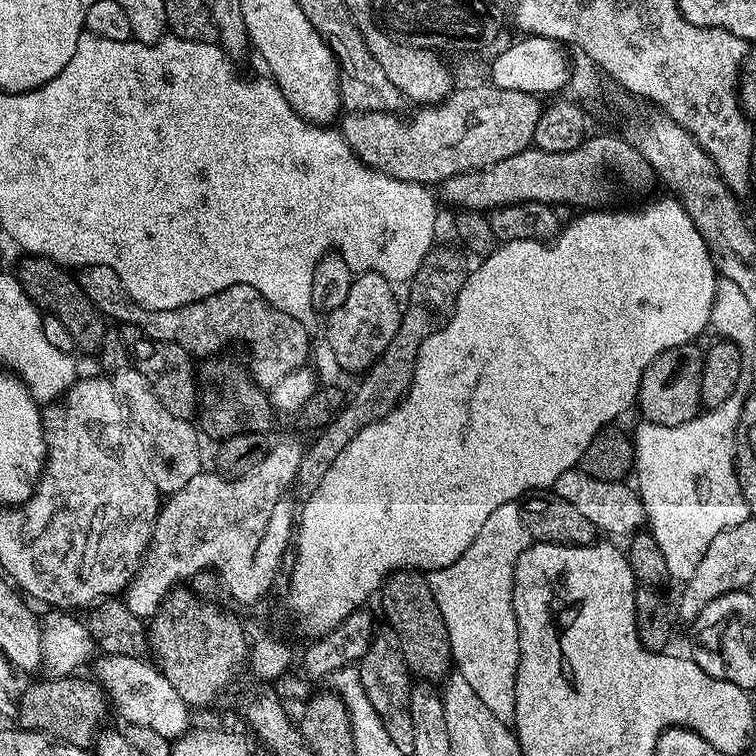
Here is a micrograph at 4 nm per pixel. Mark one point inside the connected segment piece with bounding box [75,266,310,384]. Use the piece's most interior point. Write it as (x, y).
(281, 343)

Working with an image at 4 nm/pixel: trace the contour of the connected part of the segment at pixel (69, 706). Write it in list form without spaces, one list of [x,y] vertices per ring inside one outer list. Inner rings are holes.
[[[73,674],[60,679],[45,678],[46,680],[30,685],[25,692],[23,689],[16,705],[19,727],[26,728],[29,732],[41,732],[70,746],[91,749],[101,731],[100,723],[103,722],[104,715],[110,712],[110,701],[95,679],[83,680],[80,676],[82,675]]]

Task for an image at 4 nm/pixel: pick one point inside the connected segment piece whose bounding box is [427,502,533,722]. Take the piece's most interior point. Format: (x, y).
(476, 594)

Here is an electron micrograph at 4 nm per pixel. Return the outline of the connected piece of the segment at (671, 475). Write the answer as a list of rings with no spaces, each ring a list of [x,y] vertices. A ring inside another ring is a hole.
[[[734,394],[714,410],[715,415],[720,415],[722,419],[732,420],[730,424],[712,424],[711,418],[706,416],[708,414],[700,414],[695,420],[682,422],[682,426],[656,426],[640,422],[634,431],[635,487],[644,502],[647,527],[666,558],[666,570],[673,581],[688,581],[694,570],[698,570],[698,562],[702,562],[706,546],[710,546],[718,534],[738,526],[749,517],[746,498],[742,498],[736,477],[736,424],[732,423],[739,421],[743,409],[744,396]]]

